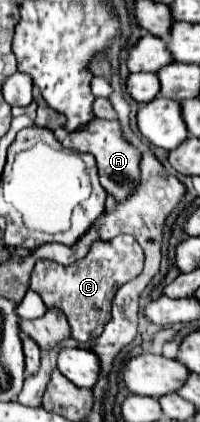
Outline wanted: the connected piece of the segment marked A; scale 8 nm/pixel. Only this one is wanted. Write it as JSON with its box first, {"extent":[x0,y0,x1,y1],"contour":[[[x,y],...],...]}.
{"extent":[62,117,142,201],"contour":[[[94,117],[88,123],[88,129],[70,133],[62,141],[62,145],[70,147],[70,149],[76,149],[78,153],[92,153],[94,155],[94,159],[98,163],[98,173],[100,173],[102,187],[116,201],[124,201],[124,199],[128,199],[136,191],[136,187],[140,183],[140,161],[142,161],[142,153],[124,137],[118,121],[104,121],[104,119],[96,119]]]}

